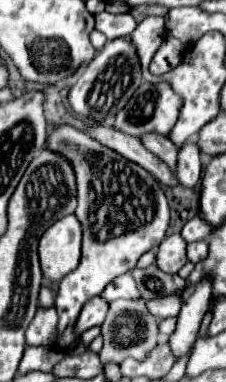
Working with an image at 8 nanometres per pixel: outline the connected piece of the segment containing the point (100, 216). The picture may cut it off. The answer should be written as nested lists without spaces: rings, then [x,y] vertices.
[[[57,125],[49,131],[47,149],[61,153],[71,165],[77,181],[77,207],[75,217],[83,227],[81,263],[61,283],[55,297],[55,309],[59,315],[55,347],[69,351],[79,339],[75,323],[81,307],[101,293],[115,277],[131,271],[137,259],[157,249],[169,227],[169,205],[161,191],[161,185],[151,173],[145,173],[141,165],[133,165],[129,159],[113,153],[113,149],[101,145],[97,139],[73,125]]]

